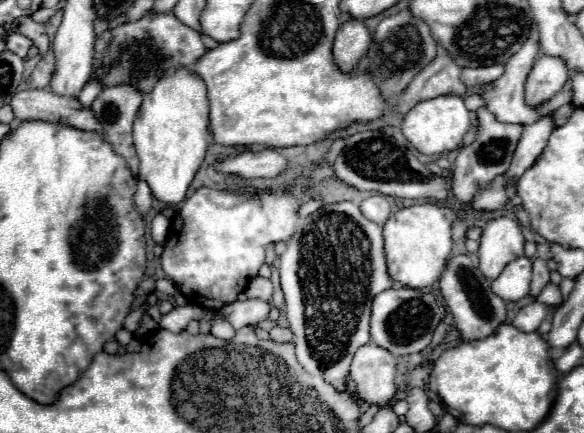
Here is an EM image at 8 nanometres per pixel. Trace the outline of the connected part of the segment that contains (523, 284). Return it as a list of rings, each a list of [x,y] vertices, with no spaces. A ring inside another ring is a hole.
[[[520,256],[512,260],[504,268],[504,272],[492,282],[492,290],[506,302],[518,302],[530,292],[530,276],[532,276],[532,260]]]

